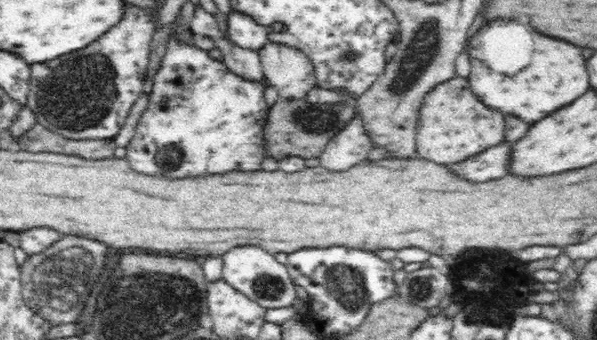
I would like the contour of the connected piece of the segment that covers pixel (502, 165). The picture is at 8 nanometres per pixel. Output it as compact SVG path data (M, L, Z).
M500 144L468 158L466 162L460 162L458 166L450 166L450 170L454 170L454 174L462 174L462 178L470 182L488 182L508 174L508 160L510 144Z

